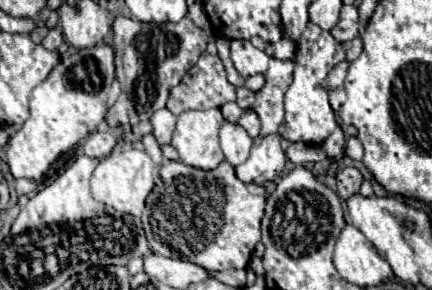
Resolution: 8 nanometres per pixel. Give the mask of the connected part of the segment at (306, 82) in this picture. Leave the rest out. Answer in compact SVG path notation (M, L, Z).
M308 24L298 40L298 50L294 56L294 72L292 72L292 84L288 86L284 94L284 122L278 130L282 138L288 142L306 142L306 144L322 144L338 126L336 114L330 108L328 92L322 86L326 80L326 74L330 68L334 68L338 62L344 60L342 44L332 38L330 32L322 30L316 24Z

